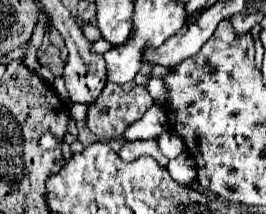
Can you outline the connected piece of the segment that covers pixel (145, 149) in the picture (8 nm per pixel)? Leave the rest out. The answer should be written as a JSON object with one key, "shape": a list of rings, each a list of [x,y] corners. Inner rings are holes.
{"shape":[[[155,137],[155,139],[147,139],[147,141],[125,141],[123,147],[119,149],[119,157],[121,157],[123,161],[135,161],[135,159],[141,157],[141,155],[151,155],[151,157],[155,157],[161,165],[165,165],[163,155],[161,155],[161,151],[159,151],[159,147],[157,147],[157,137]]]}

